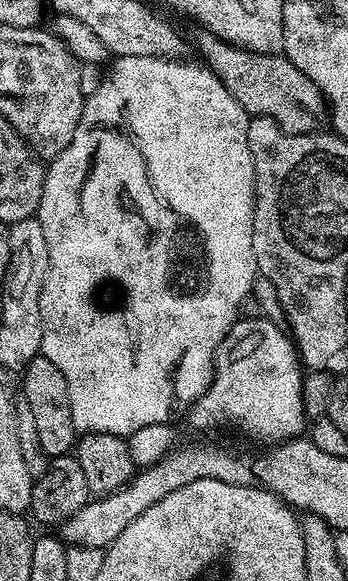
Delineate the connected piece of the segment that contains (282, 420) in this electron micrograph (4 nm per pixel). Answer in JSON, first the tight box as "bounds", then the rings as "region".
{"bounds":[186,316,309,442],"region":[[[259,316],[236,320],[215,352],[215,373],[211,376],[210,386],[186,409],[188,422],[195,428],[240,428],[247,436],[271,440],[267,442],[302,437],[309,424],[309,417],[303,412],[305,368],[300,363],[294,340],[284,329],[283,332],[273,321],[262,320]]]}

